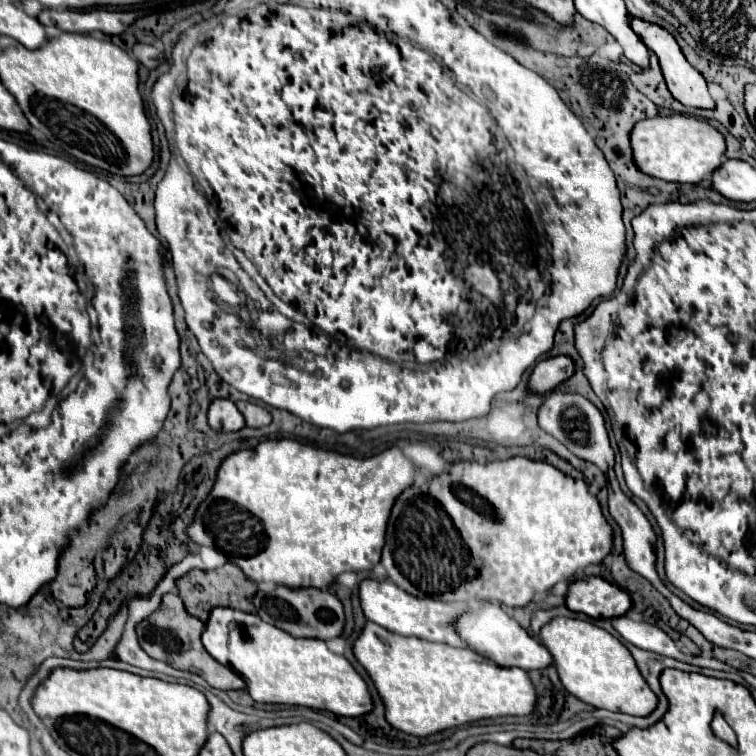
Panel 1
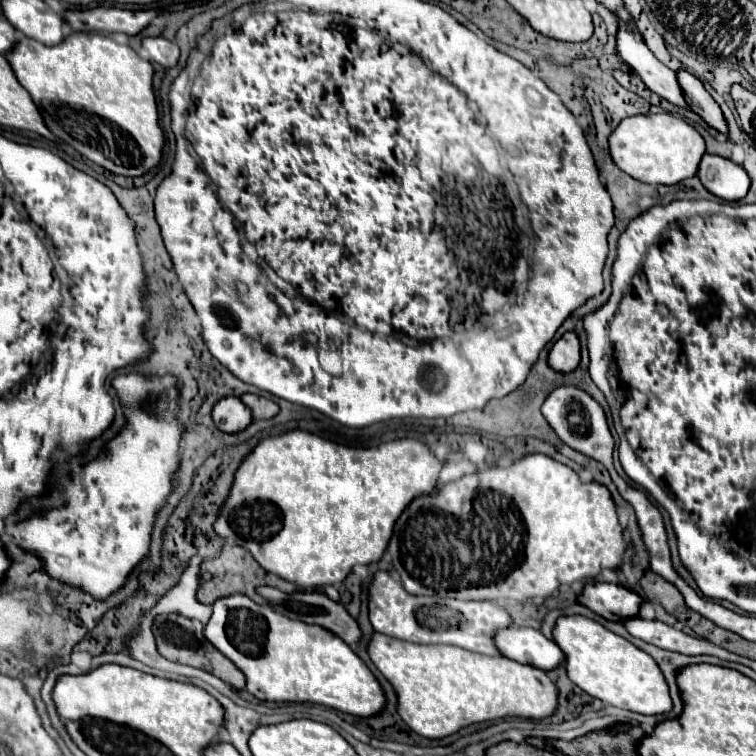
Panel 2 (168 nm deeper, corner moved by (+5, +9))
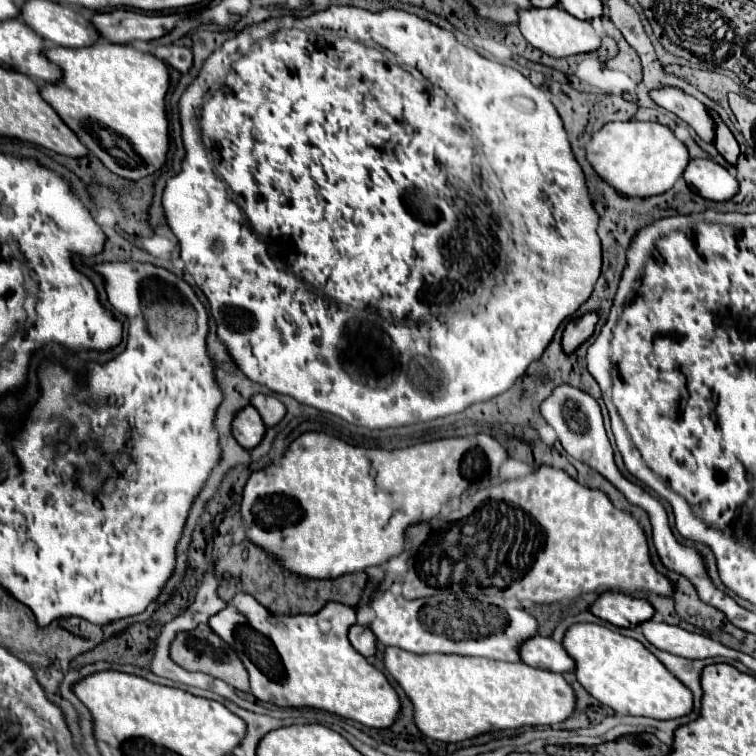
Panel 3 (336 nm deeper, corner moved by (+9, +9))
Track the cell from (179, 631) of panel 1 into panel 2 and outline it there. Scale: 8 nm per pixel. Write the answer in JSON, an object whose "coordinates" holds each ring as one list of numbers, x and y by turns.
{"coordinates":[[167,613,167,615,157,615,153,619,151,629,153,629,153,635,155,635,157,651,165,659,177,661,177,663,183,663,183,665,191,665,191,667,197,667,197,669,205,669,211,675,219,677,221,681,225,681,225,683,229,683,237,689,245,687,245,675,229,659,225,659,211,643,207,643,207,639,203,637,203,623,201,621,183,617,179,613]]}

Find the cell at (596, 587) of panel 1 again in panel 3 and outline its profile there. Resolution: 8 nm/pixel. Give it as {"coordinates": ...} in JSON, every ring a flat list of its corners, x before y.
{"coordinates":[[603,593,591,613,617,627,637,627,655,615,655,609,645,599,635,599,623,593]]}

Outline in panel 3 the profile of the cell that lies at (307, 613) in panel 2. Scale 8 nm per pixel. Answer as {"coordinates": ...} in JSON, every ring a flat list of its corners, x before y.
{"coordinates":[[353,625,351,633,349,633,349,641,367,659,371,659,377,653,377,637,373,635,373,631,369,627]]}

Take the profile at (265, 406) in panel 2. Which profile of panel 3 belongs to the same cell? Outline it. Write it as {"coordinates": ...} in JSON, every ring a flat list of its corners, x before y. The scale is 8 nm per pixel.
{"coordinates":[[255,395,251,399,251,405,261,413,263,423,267,427,277,425,285,417,285,411,287,411,285,405,277,397,273,397,273,395]]}

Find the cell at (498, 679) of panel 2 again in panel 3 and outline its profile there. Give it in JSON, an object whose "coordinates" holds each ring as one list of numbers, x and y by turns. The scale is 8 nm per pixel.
{"coordinates":[[389,647,385,651,385,667,413,701,419,731,445,743,459,743,487,731,561,723,575,709,575,691,561,673,533,669,523,661,505,663,441,653,417,655]]}

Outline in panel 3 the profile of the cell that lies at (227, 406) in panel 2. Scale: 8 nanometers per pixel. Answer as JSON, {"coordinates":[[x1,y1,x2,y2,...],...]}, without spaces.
{"coordinates":[[245,407,241,409,235,419,233,419,233,437,245,447,245,449,253,449,261,443,263,435,265,435,265,423,259,415,259,411,255,407]]}

